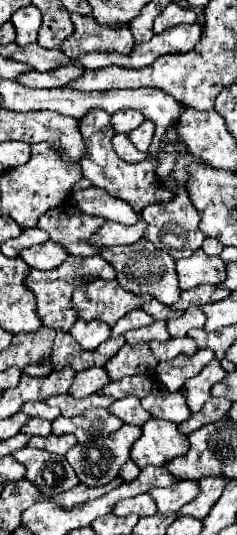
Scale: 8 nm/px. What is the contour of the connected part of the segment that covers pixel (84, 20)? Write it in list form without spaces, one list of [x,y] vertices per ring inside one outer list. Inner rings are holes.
[[[72,16],[74,32],[62,42],[60,50],[68,58],[78,58],[86,52],[118,52],[130,54],[134,38],[130,28],[102,28],[92,16]]]

